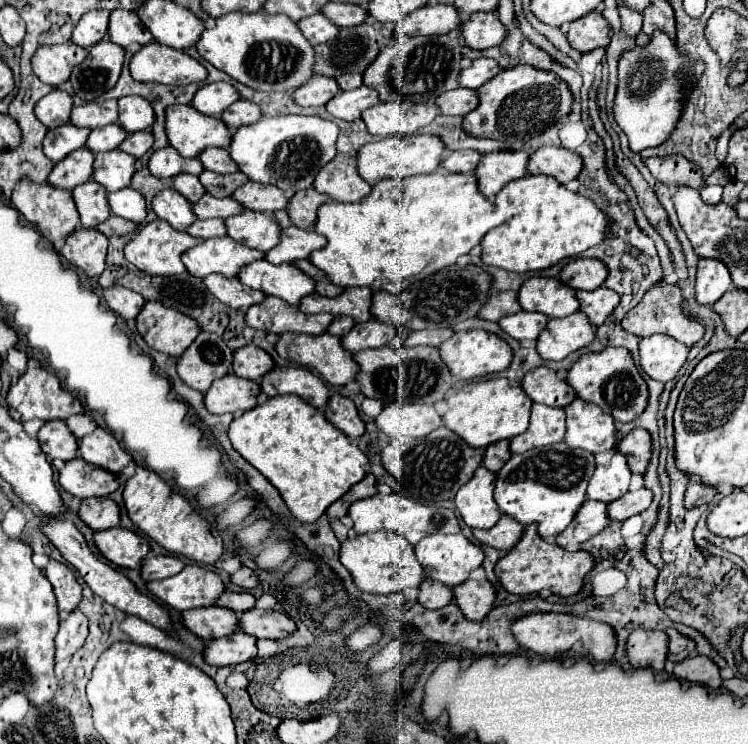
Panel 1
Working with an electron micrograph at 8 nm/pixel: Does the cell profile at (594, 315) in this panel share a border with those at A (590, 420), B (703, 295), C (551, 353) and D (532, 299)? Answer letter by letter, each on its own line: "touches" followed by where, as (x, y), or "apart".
A: apart
B: apart
C: touches (587, 317)
D: touches (577, 299)

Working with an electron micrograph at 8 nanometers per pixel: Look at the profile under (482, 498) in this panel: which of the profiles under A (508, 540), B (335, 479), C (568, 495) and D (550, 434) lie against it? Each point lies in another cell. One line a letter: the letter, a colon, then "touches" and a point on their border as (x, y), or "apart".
A: touches (490, 527)
B: apart
C: touches (493, 495)
D: apart

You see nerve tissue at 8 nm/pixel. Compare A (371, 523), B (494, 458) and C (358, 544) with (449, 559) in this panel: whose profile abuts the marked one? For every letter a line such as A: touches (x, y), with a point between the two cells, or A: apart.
A: touches (437, 532)
B: apart
C: touches (418, 560)

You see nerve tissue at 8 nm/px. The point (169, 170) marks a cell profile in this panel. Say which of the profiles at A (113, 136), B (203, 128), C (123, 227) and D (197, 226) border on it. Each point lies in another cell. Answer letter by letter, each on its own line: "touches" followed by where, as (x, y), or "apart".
A: apart
B: touches (180, 154)
C: apart
D: apart

